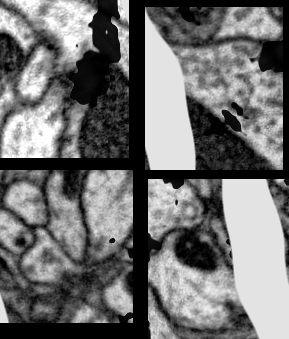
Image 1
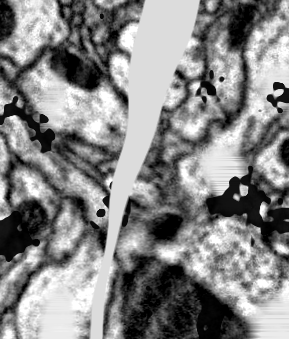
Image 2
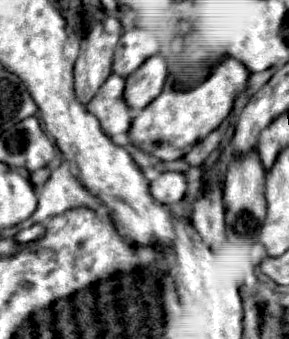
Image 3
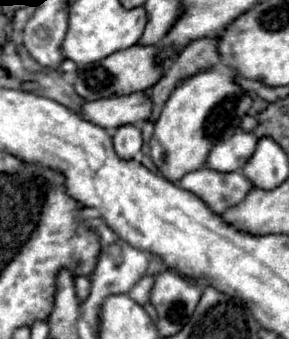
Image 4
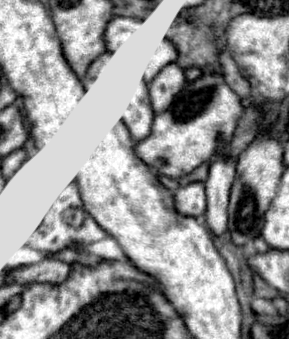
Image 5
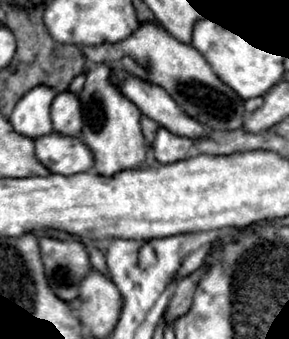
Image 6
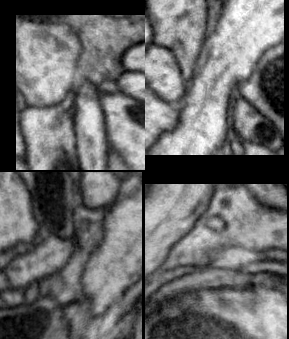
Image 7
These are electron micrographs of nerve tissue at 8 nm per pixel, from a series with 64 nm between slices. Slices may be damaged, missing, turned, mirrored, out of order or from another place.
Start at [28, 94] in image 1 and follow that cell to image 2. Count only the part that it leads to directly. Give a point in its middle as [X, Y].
[70, 227]

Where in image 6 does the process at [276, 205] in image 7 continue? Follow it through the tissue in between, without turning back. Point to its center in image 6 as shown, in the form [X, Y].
[104, 304]

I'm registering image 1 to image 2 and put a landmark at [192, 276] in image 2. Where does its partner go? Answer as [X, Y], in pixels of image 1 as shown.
[202, 105]

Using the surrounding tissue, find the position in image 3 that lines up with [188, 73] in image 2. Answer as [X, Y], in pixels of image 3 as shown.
[123, 70]

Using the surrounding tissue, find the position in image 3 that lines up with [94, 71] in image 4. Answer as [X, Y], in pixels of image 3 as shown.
[250, 225]

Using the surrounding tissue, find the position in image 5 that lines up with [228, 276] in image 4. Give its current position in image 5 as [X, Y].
[22, 78]

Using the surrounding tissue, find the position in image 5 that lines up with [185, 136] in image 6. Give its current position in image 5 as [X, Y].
[208, 205]

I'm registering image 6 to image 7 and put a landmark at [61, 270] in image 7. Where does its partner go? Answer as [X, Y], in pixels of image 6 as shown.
[265, 136]

